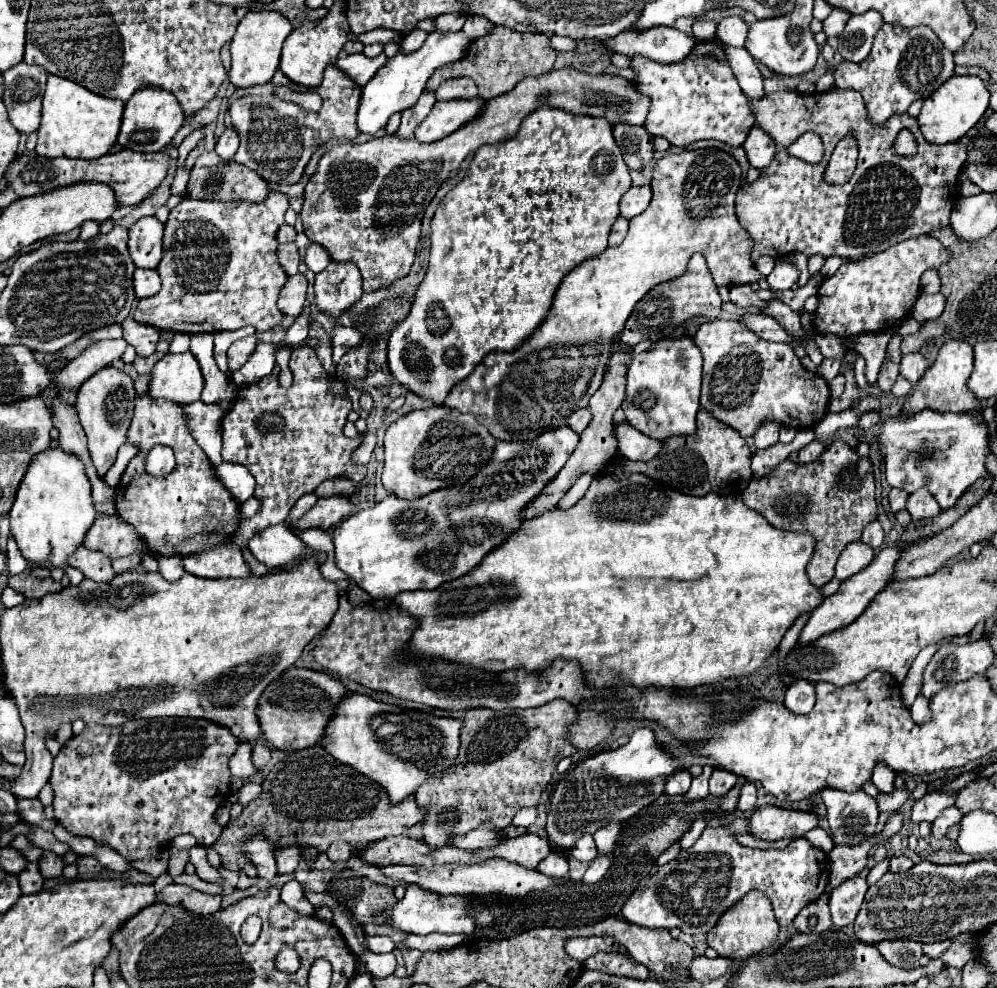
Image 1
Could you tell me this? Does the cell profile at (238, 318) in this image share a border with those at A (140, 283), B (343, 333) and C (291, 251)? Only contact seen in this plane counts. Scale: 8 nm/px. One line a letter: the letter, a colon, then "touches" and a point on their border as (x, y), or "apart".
A: touches (159, 287)
B: apart
C: touches (280, 262)

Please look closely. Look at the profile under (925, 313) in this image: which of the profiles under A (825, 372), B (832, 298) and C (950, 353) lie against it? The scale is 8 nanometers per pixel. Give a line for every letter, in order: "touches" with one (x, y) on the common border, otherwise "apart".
A: apart
B: touches (915, 303)
C: apart

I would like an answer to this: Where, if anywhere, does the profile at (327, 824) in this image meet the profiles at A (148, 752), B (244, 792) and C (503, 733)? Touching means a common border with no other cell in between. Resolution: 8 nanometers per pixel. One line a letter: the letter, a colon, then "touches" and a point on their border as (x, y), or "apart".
A: touches (216, 838)
B: touches (256, 798)
C: touches (419, 808)

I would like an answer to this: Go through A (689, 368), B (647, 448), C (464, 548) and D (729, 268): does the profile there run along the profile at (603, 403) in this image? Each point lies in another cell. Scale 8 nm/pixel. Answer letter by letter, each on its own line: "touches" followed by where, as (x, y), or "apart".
A: touches (625, 386)
B: touches (616, 437)
C: touches (549, 479)
D: touches (600, 384)

